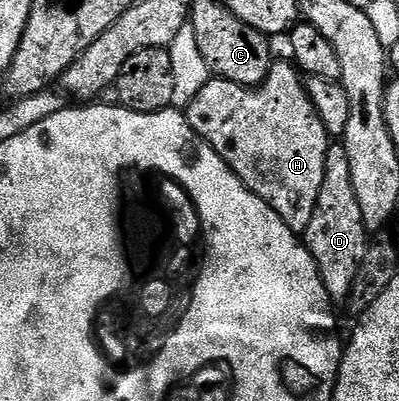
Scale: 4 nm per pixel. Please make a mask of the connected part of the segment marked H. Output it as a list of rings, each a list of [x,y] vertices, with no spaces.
[[[272,62],[266,81],[258,87],[244,90],[236,99],[237,88],[233,81],[218,77],[208,79],[201,93],[197,93],[197,97],[193,97],[191,104],[185,108],[185,114],[188,125],[226,161],[231,172],[256,197],[265,201],[265,205],[273,208],[291,231],[303,233],[313,217],[313,209],[321,193],[321,181],[325,181],[329,136],[311,98],[307,96],[299,68],[294,62],[286,62]]]

